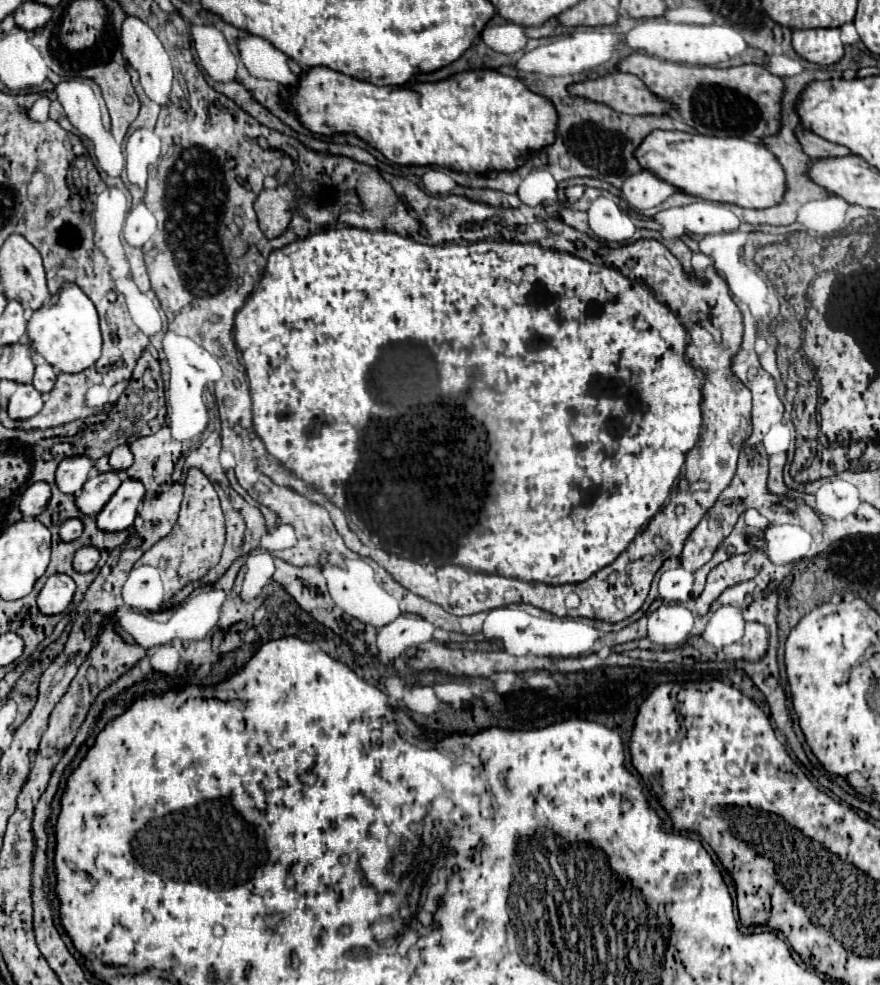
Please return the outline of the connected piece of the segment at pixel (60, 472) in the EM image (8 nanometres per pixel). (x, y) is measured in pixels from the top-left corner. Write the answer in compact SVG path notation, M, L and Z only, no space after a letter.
M71 456L67 460L63 460L57 468L57 486L61 492L65 494L77 494L83 484L87 482L89 474L91 474L91 460L87 456Z

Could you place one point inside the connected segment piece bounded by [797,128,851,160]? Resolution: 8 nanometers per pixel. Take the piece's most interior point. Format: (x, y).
(817, 147)

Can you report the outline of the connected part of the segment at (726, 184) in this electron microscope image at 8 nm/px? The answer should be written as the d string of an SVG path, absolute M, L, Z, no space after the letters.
M655 130L639 146L637 160L645 170L655 172L661 180L703 200L727 202L741 208L771 208L781 204L787 192L785 170L777 156L767 146L737 136L717 138Z

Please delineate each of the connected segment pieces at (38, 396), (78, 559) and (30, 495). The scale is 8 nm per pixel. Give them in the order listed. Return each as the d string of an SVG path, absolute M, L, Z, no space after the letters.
M19 384L17 392L9 398L9 416L13 420L31 418L43 408L43 394L33 384Z
M81 548L77 554L75 554L75 560L73 560L73 568L77 572L91 572L99 562L99 550L97 548Z
M35 482L29 486L21 498L21 512L25 518L39 516L51 498L51 486L47 482Z

